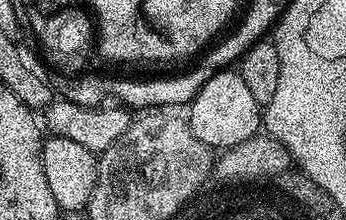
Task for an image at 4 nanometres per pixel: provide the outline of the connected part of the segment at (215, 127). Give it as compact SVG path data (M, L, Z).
M224 70L215 72L213 78L209 78L209 82L205 82L201 86L201 90L191 101L189 101L189 109L191 113L186 113L185 119L191 125L193 134L206 148L214 150L226 150L237 146L241 142L245 142L249 138L253 138L261 128L261 106L257 102L257 98L253 98L253 94L245 86L245 78L241 78L238 70Z

